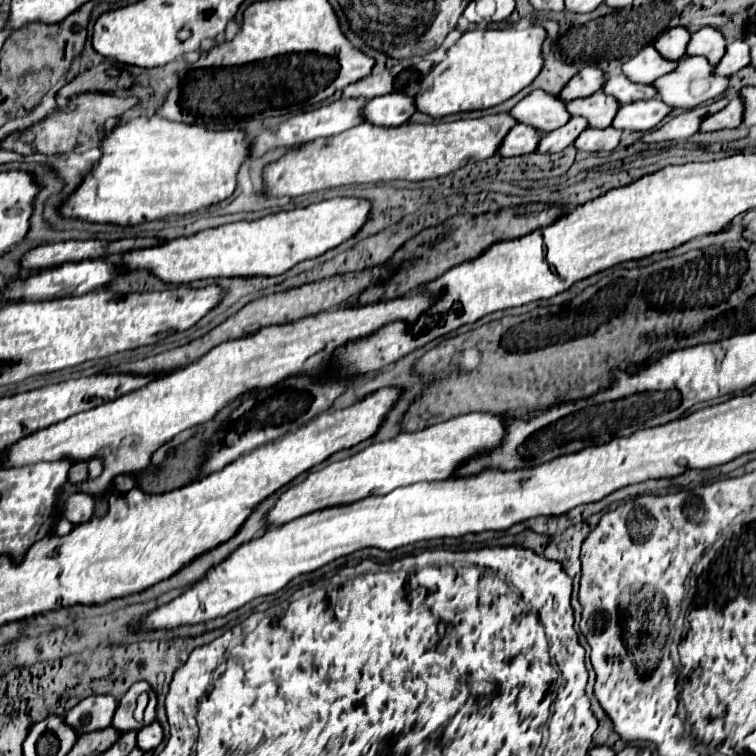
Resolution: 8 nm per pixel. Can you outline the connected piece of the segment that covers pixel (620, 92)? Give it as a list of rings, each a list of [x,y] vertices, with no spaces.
[[[624,74],[610,76],[606,80],[604,92],[606,94],[614,94],[618,98],[618,102],[622,102],[622,104],[636,102],[636,100],[658,98],[658,90],[652,84],[636,84],[636,82],[630,82]]]

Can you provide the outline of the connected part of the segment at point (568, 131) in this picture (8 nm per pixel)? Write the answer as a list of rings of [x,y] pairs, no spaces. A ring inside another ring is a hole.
[[[574,116],[566,126],[554,130],[554,132],[548,132],[544,134],[540,146],[538,146],[538,152],[542,154],[552,154],[552,152],[562,152],[564,148],[572,146],[574,140],[580,136],[582,130],[588,128],[588,122],[586,118],[580,118],[580,116]]]

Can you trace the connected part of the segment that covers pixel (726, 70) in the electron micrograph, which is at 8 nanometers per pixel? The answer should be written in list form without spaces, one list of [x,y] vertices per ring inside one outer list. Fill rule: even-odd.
[[[736,40],[736,42],[728,44],[728,50],[726,50],[722,62],[718,64],[718,74],[732,76],[748,64],[750,64],[750,48],[746,42]]]

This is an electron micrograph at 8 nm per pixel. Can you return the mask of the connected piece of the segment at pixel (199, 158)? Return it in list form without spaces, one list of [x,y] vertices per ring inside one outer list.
[[[160,116],[134,118],[122,126],[110,130],[102,144],[102,158],[94,166],[94,174],[76,188],[76,192],[60,208],[66,216],[80,216],[88,222],[108,224],[140,224],[148,220],[160,220],[170,214],[188,214],[200,208],[218,204],[230,198],[238,184],[240,166],[250,158],[250,140],[244,130],[208,130],[198,124],[172,122]]]

